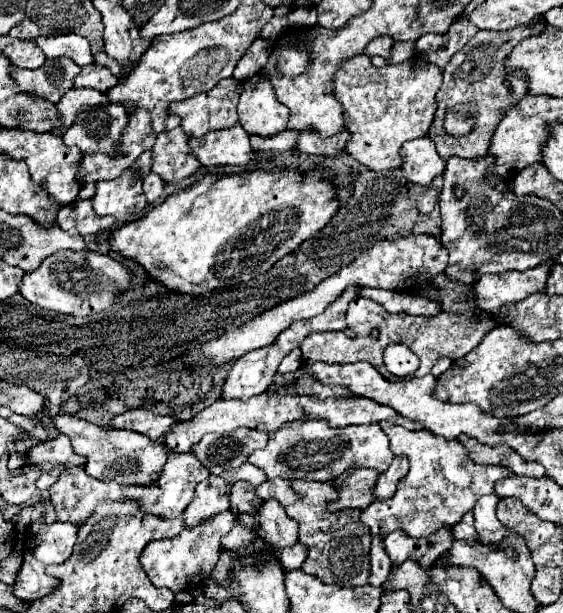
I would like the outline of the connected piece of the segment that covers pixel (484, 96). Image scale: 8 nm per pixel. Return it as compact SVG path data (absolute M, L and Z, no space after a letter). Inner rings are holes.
M531 22L531 26L519 26L505 32L493 32L493 30L479 30L453 58L443 70L443 84L437 92L437 112L435 120L429 128L429 138L437 144L437 152L447 160L451 154L463 156L463 158L475 158L485 156L491 144L491 132L495 132L499 120L503 118L503 112L519 96L527 94L527 80L519 72L507 72L503 66L503 60L511 50L527 36L539 34L543 30L545 22ZM447 112L471 112L475 116L475 128L467 136L447 136L447 130L443 128L443 120Z

